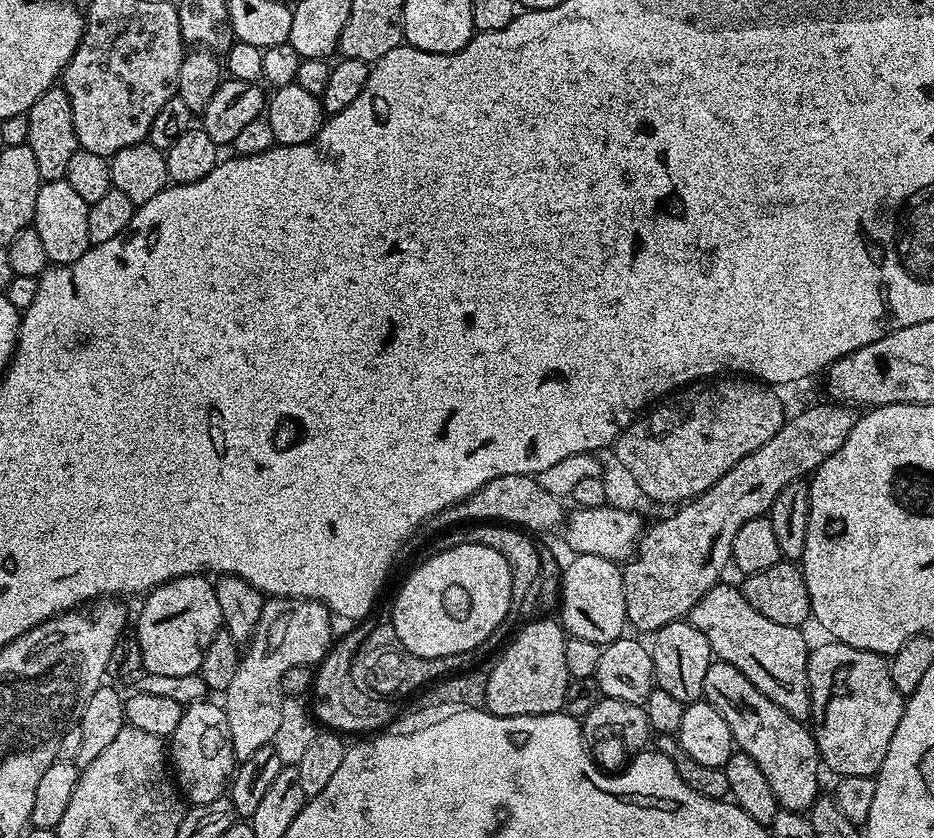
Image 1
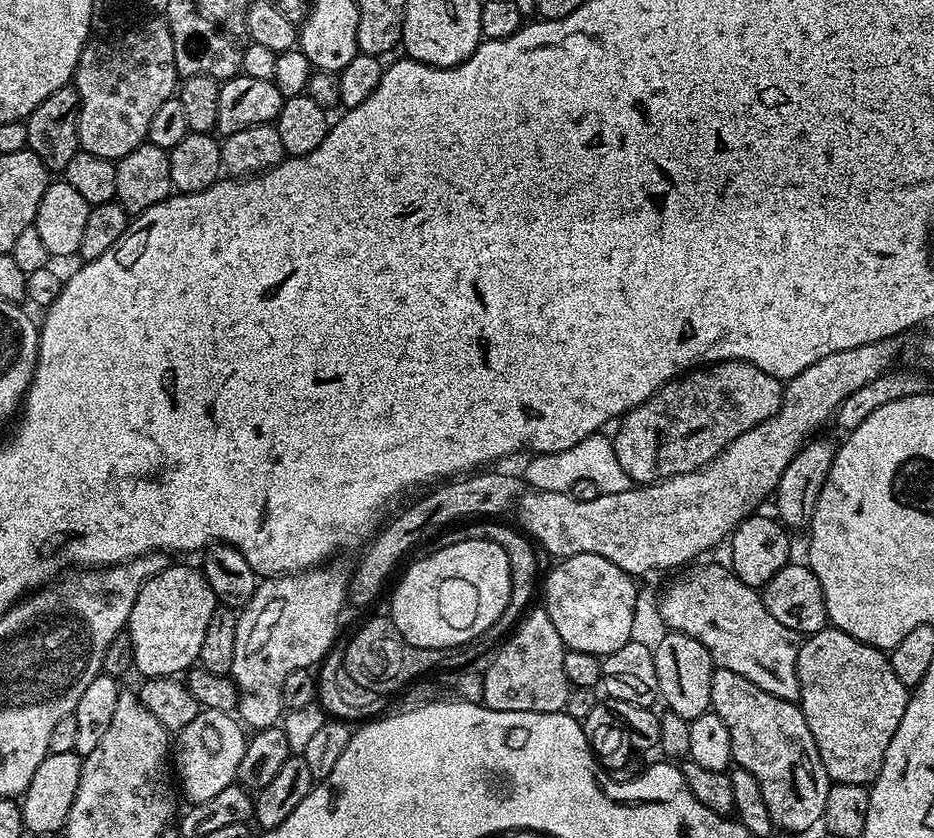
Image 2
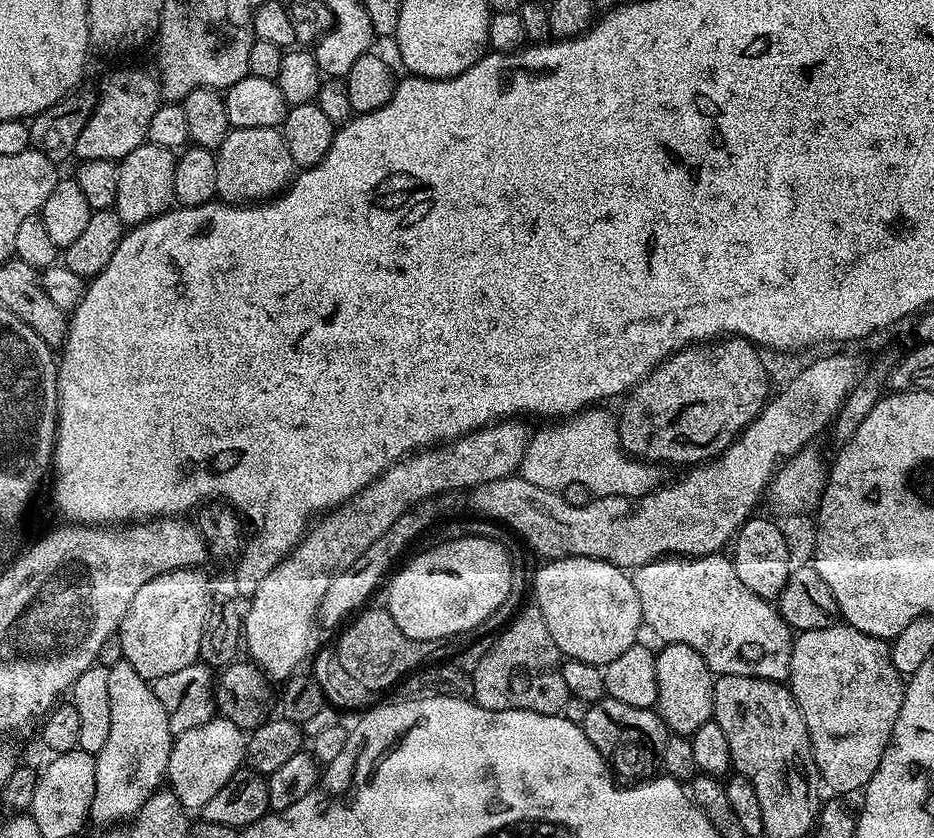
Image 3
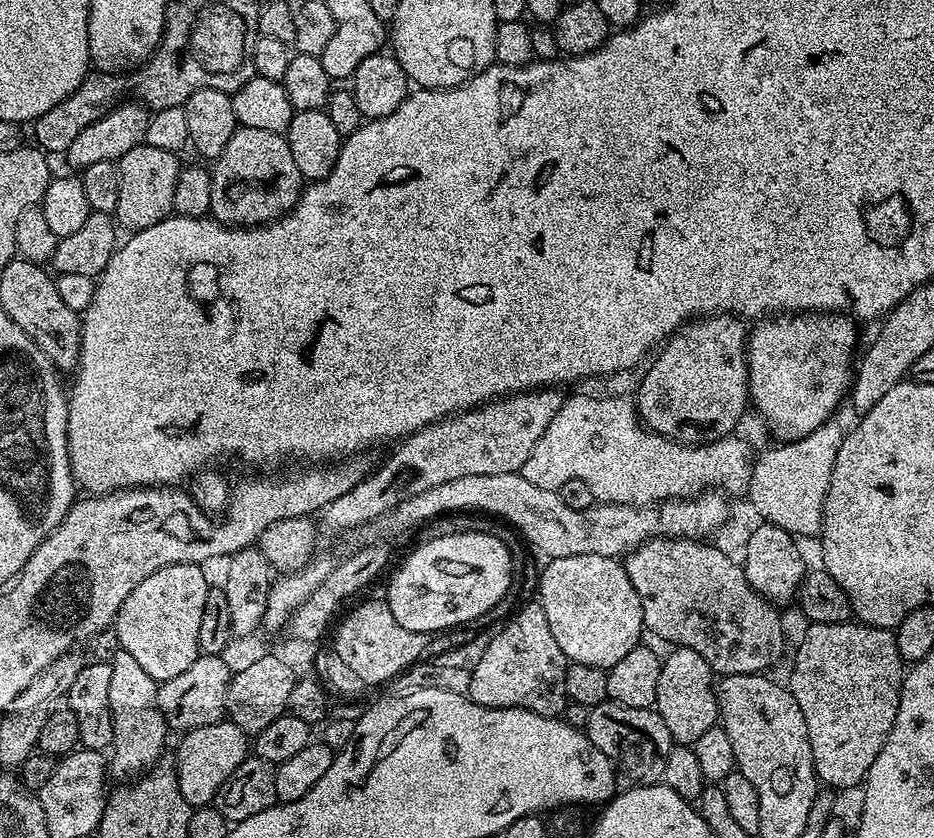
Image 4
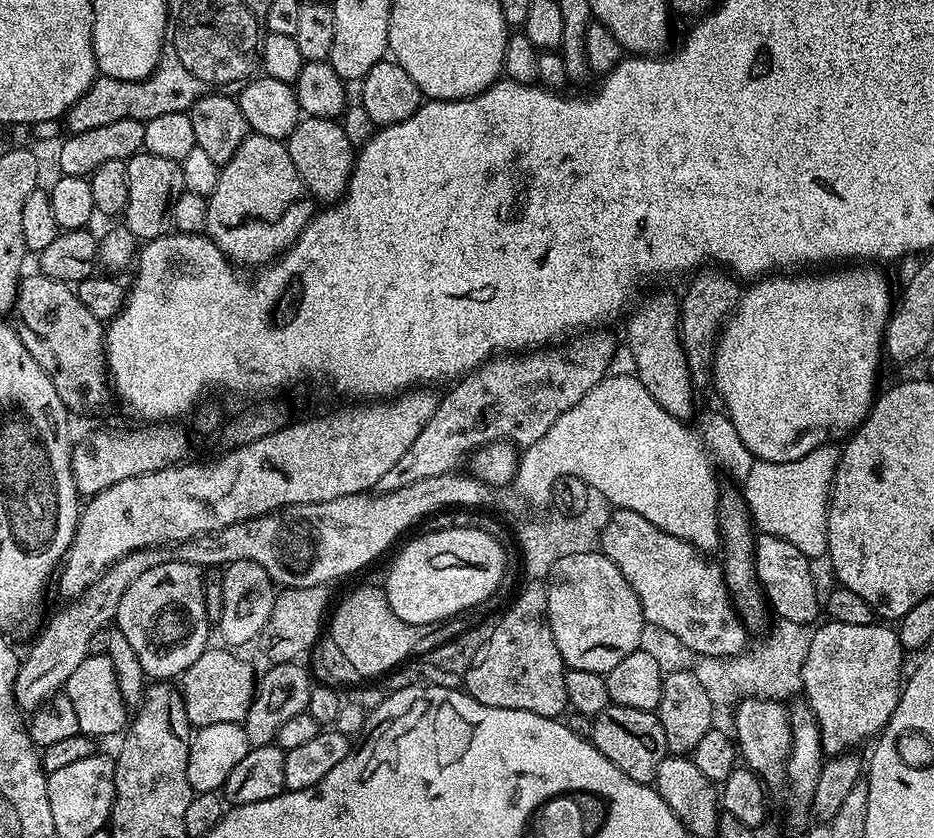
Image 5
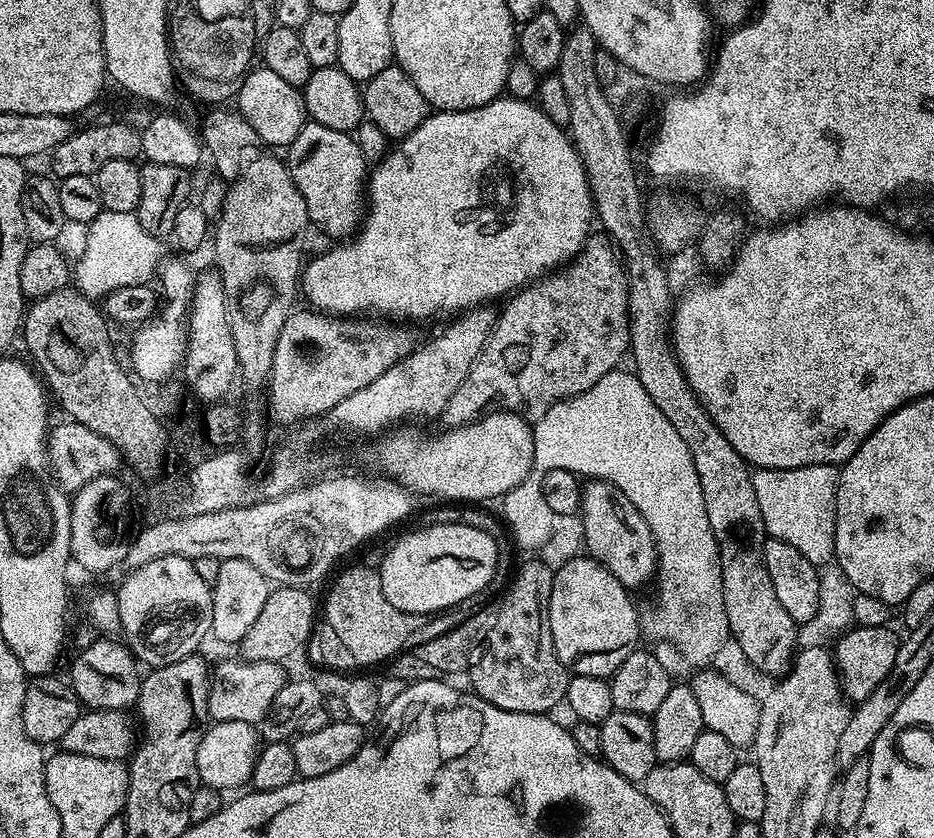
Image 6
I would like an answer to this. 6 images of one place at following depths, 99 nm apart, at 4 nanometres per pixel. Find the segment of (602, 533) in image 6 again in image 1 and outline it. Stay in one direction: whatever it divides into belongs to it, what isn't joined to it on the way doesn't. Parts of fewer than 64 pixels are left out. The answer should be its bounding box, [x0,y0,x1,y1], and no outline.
[690,582,812,721]

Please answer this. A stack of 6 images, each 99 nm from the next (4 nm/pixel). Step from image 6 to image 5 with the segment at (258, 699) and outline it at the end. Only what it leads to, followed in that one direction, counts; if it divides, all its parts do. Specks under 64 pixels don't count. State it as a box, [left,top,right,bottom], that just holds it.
[178,647,257,729]

